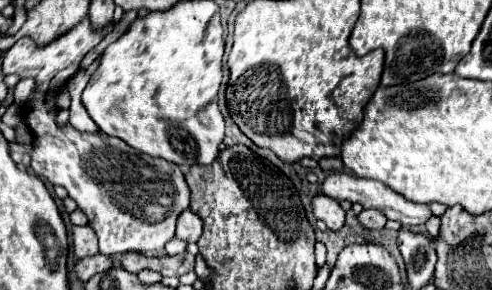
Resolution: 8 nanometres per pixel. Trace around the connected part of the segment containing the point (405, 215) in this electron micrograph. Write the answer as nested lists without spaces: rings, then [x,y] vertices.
[[[330,173],[326,177],[324,183],[320,183],[322,187],[322,193],[336,199],[336,201],[342,201],[342,199],[348,199],[352,203],[362,203],[364,209],[378,209],[382,211],[388,219],[392,221],[400,221],[402,225],[424,225],[430,217],[434,217],[434,213],[430,211],[428,205],[418,205],[418,203],[412,203],[408,201],[406,197],[402,197],[400,193],[392,191],[390,187],[386,187],[384,183],[380,181],[374,181],[374,179],[360,179],[360,177],[354,177],[354,175],[348,175],[348,173]]]

